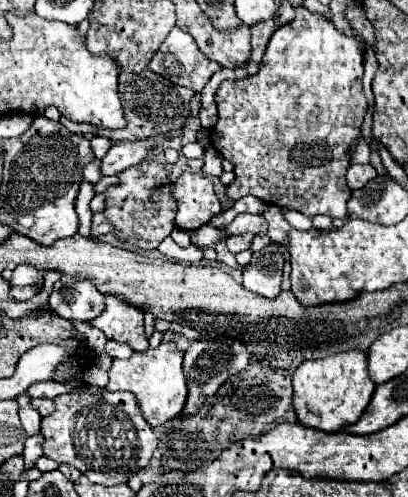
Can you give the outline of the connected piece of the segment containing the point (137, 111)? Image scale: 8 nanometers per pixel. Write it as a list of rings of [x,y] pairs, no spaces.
[[[143,69],[141,73],[127,73],[121,71],[119,75],[119,97],[123,103],[123,113],[125,113],[125,121],[127,125],[121,129],[103,129],[103,127],[93,127],[87,123],[75,123],[65,117],[61,117],[60,121],[67,127],[70,133],[78,135],[87,135],[87,133],[99,133],[109,137],[113,143],[123,141],[123,139],[145,139],[153,133],[161,133],[161,131],[169,131],[169,127],[179,127],[181,119],[185,119],[185,111],[189,111],[189,99],[195,93],[187,87],[179,87],[169,83],[165,77],[153,73],[151,69]]]

